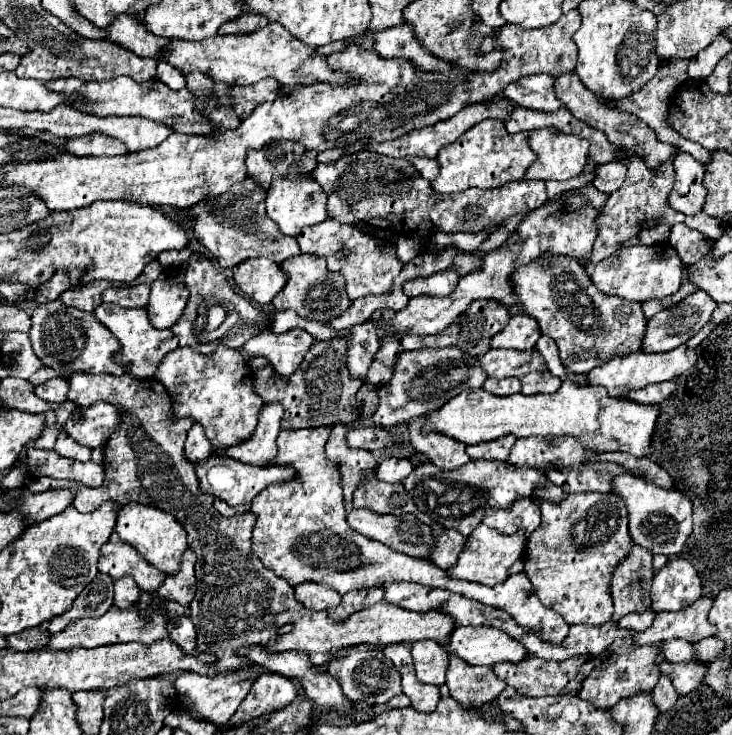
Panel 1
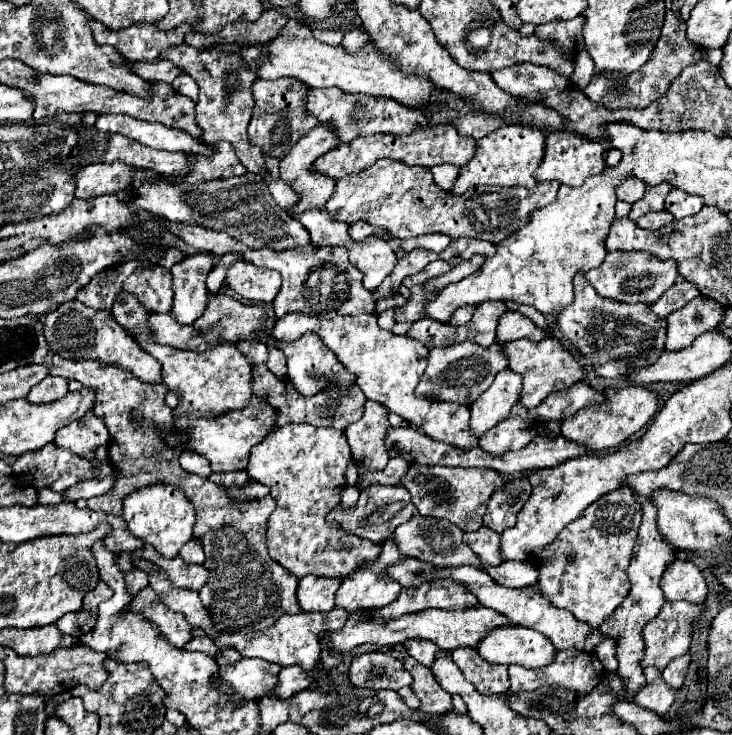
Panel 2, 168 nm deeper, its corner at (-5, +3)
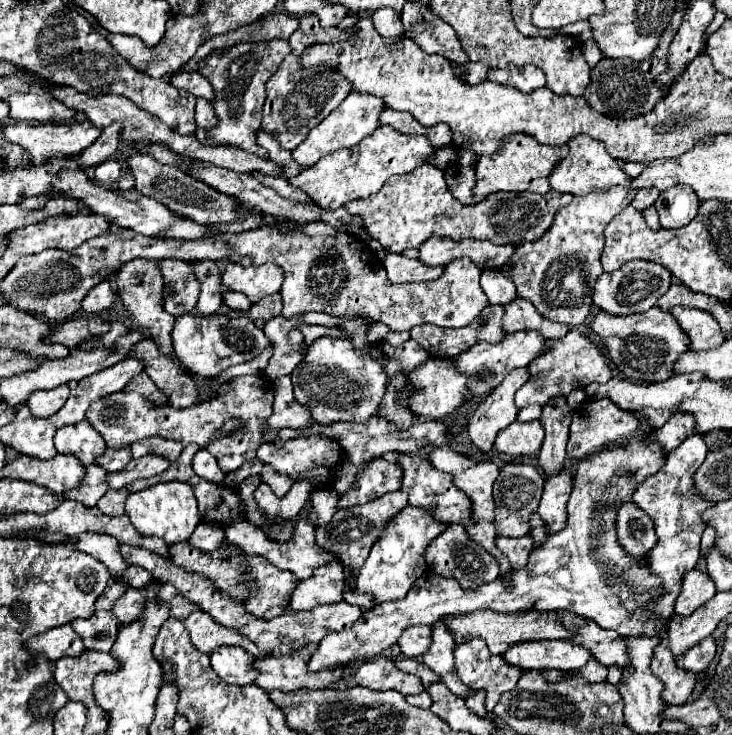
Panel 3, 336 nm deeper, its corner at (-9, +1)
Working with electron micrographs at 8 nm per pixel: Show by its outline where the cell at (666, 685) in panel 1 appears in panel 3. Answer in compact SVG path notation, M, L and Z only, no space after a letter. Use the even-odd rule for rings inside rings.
M707 636L705 640L697 642L691 650L687 650L687 654L683 654L683 658L677 660L677 666L683 670L693 670L693 672L703 672L709 662L715 658L715 636Z

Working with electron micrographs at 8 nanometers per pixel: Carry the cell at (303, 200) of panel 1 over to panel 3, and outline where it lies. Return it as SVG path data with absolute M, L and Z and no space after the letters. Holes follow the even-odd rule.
M351 92L341 106L337 106L319 126L315 126L307 138L293 150L293 160L299 162L301 166L311 166L315 162L319 162L319 158L341 150L341 148L351 148L353 144L359 144L365 136L369 136L377 126L379 126L379 114L385 110L383 100L371 96L371 94L359 94L359 92Z

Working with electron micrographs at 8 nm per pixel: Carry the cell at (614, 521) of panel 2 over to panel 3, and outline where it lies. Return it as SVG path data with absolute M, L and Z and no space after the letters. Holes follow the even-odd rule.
M627 502L619 508L617 514L617 536L619 544L633 556L643 558L651 546L655 546L655 524L635 502Z

